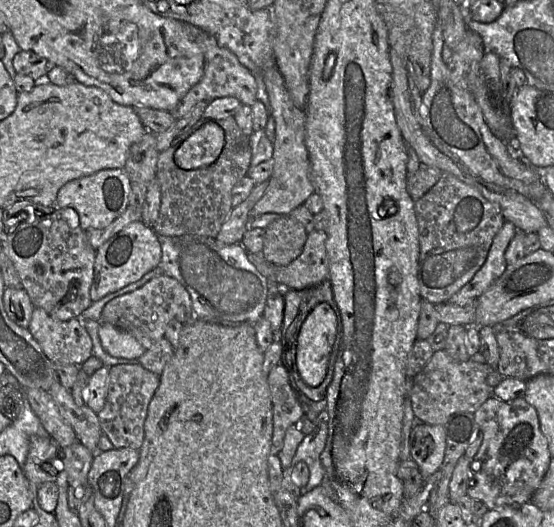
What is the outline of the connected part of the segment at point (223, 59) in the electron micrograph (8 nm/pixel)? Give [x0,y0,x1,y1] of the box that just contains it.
[170,30,257,120]

